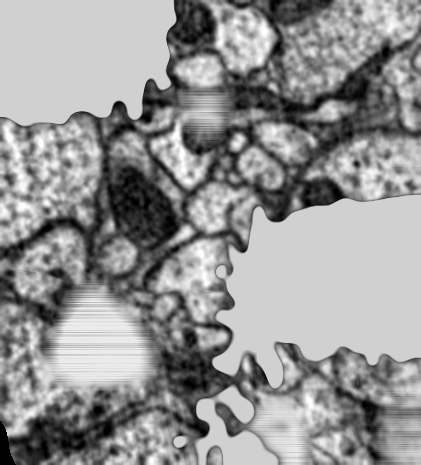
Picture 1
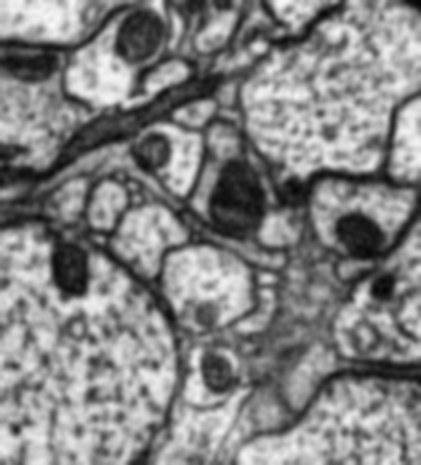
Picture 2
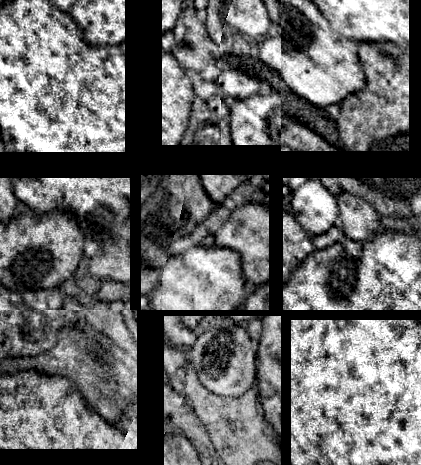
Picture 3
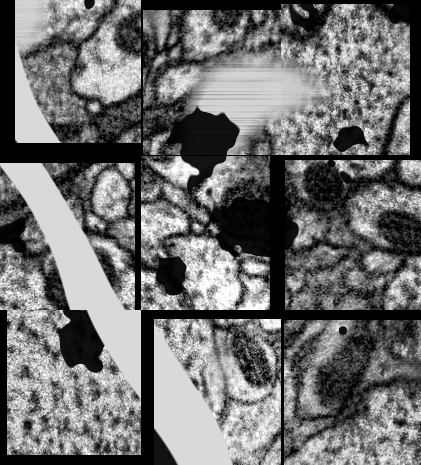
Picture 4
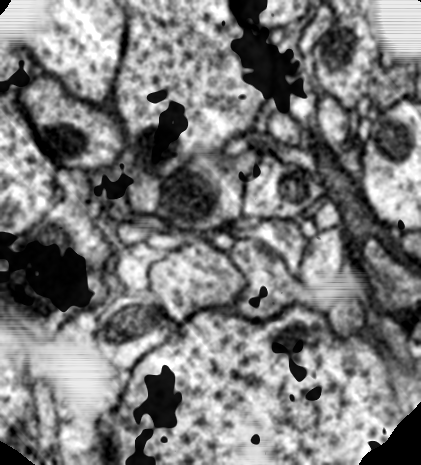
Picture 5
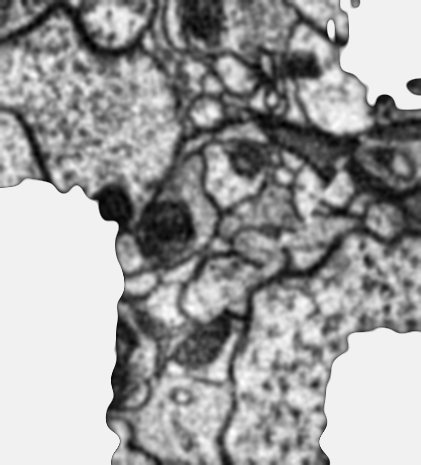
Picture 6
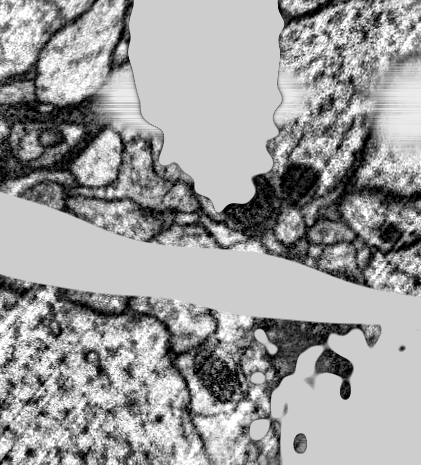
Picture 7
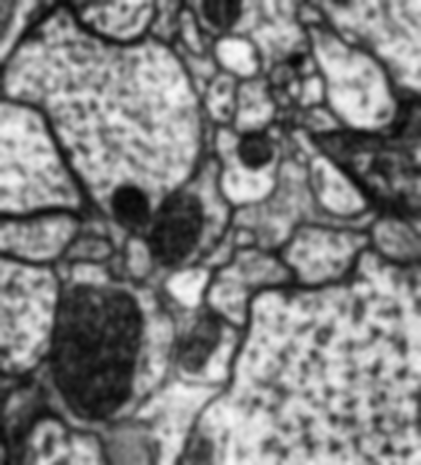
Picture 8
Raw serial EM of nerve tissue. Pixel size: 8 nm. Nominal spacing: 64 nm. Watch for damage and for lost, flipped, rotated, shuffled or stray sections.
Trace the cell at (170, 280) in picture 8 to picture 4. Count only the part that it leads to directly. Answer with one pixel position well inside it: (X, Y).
(257, 295)

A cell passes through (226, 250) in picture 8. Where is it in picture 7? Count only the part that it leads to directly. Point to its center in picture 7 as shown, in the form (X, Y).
(224, 237)

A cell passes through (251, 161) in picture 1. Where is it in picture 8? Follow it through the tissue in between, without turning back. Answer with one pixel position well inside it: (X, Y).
(335, 190)

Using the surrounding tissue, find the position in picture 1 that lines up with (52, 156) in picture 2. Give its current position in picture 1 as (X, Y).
(295, 98)

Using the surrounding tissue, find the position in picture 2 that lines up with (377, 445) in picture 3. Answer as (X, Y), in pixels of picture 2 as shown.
(43, 453)

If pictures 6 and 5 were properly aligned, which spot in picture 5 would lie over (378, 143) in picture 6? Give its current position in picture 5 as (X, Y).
(387, 257)

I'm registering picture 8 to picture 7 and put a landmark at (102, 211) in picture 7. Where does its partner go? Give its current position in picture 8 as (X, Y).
(325, 239)

